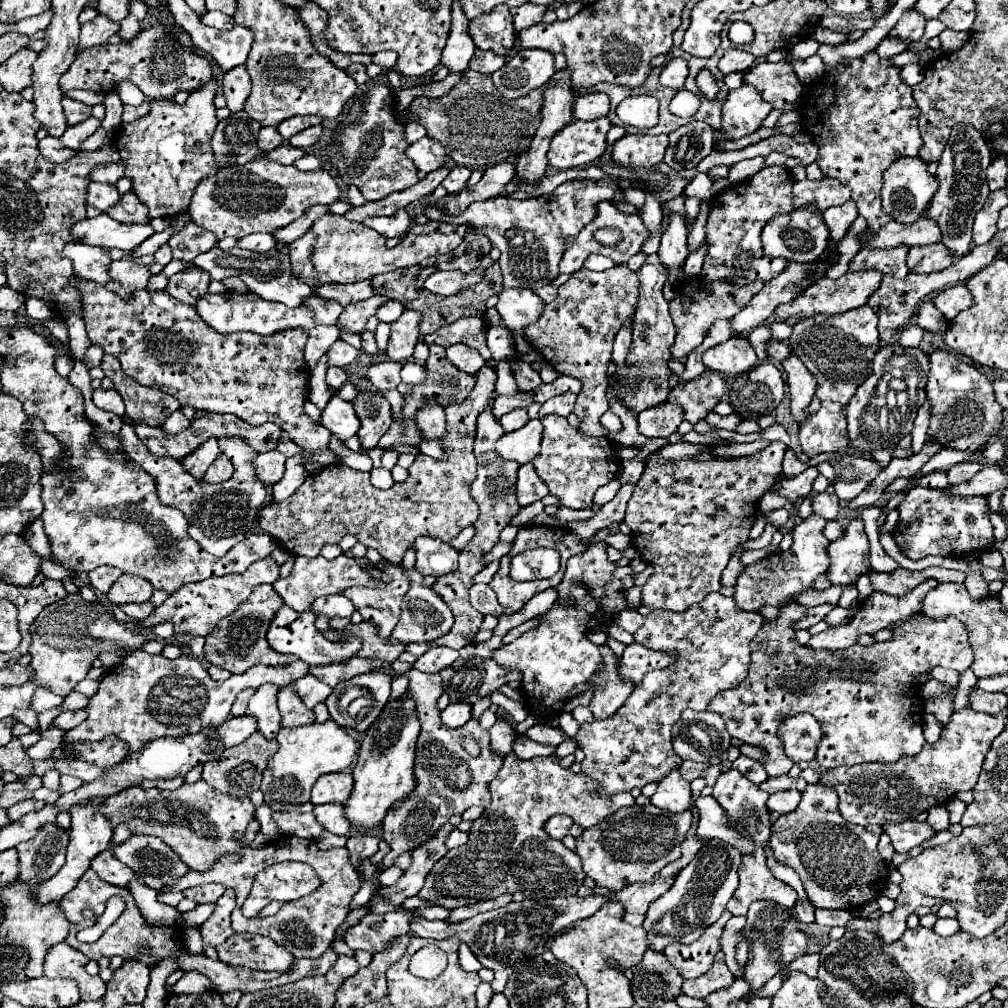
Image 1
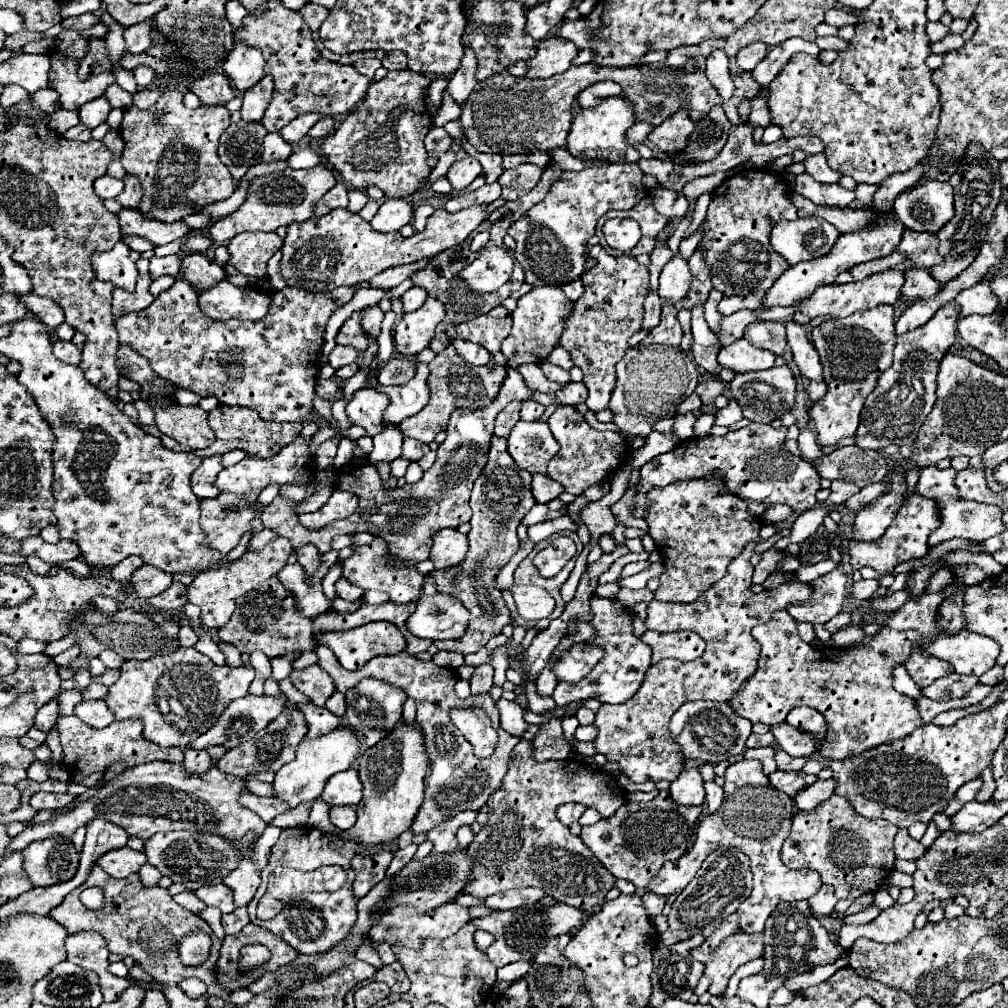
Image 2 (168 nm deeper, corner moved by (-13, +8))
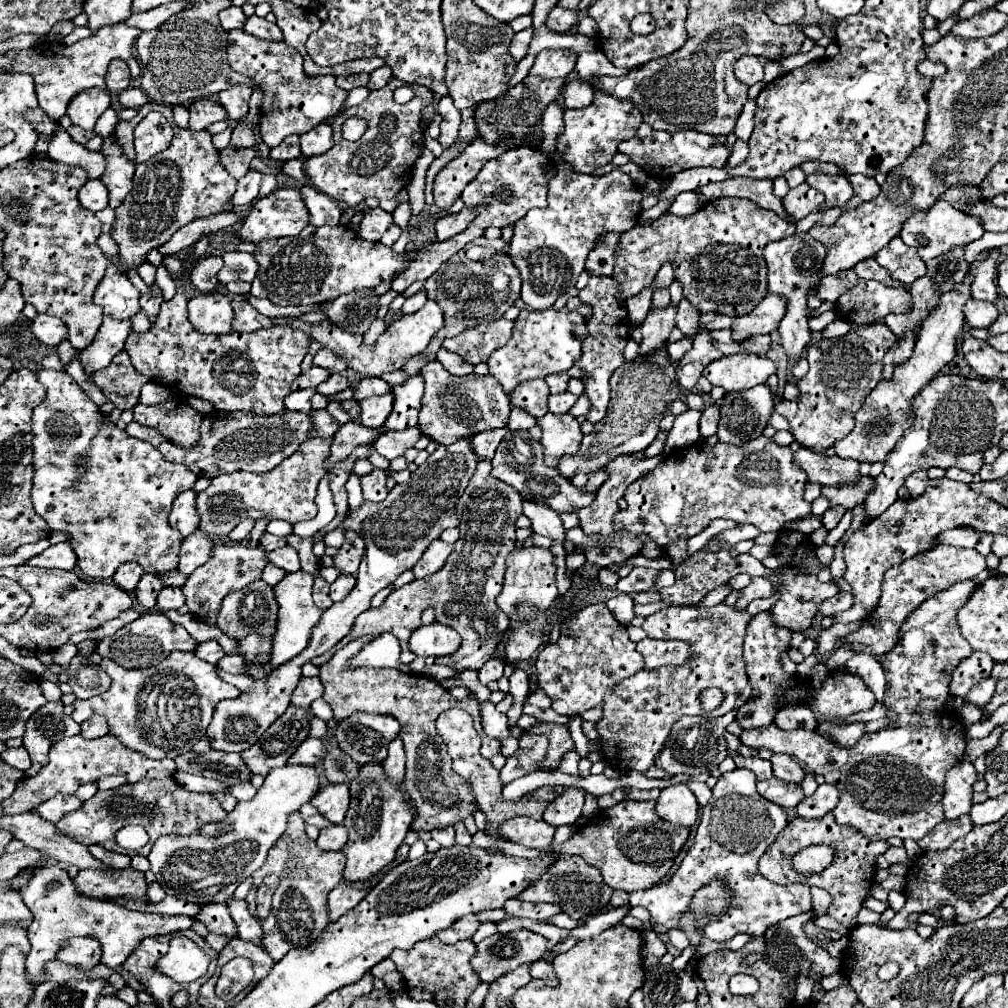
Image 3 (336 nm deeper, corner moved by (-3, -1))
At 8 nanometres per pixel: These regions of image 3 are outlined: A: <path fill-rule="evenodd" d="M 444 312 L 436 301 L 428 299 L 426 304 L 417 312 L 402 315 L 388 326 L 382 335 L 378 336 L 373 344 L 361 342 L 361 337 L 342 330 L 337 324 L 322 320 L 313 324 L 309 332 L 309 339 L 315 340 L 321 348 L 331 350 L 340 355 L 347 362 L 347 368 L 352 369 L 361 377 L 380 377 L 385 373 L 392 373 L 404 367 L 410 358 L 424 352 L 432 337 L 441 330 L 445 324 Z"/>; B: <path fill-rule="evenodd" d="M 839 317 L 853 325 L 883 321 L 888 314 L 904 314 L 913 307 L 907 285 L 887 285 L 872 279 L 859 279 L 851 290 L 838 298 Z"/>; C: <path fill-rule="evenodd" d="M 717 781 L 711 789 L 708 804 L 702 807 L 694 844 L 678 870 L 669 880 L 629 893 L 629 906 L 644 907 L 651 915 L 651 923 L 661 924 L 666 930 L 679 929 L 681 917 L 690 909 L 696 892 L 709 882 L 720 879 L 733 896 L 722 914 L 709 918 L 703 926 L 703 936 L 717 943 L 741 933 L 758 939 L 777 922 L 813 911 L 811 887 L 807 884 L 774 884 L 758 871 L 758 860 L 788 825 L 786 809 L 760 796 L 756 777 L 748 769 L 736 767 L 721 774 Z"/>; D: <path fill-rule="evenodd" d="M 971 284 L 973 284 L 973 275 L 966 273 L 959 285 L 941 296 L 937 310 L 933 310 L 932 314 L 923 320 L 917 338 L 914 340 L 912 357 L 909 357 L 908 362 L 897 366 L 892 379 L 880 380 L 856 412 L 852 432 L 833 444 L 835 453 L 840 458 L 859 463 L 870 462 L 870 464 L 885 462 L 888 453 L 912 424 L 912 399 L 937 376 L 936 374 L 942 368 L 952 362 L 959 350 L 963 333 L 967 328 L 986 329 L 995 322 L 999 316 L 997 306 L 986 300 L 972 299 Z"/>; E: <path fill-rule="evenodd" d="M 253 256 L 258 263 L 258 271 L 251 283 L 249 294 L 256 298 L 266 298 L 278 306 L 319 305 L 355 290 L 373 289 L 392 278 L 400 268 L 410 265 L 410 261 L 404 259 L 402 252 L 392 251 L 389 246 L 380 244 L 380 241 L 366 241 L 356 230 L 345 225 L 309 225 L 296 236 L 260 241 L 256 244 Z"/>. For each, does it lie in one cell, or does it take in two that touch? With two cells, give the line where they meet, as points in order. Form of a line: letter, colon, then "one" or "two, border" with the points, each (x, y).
A: one
B: one
C: one
D: two, border (971, 299), (962, 306), (966, 328)
E: one

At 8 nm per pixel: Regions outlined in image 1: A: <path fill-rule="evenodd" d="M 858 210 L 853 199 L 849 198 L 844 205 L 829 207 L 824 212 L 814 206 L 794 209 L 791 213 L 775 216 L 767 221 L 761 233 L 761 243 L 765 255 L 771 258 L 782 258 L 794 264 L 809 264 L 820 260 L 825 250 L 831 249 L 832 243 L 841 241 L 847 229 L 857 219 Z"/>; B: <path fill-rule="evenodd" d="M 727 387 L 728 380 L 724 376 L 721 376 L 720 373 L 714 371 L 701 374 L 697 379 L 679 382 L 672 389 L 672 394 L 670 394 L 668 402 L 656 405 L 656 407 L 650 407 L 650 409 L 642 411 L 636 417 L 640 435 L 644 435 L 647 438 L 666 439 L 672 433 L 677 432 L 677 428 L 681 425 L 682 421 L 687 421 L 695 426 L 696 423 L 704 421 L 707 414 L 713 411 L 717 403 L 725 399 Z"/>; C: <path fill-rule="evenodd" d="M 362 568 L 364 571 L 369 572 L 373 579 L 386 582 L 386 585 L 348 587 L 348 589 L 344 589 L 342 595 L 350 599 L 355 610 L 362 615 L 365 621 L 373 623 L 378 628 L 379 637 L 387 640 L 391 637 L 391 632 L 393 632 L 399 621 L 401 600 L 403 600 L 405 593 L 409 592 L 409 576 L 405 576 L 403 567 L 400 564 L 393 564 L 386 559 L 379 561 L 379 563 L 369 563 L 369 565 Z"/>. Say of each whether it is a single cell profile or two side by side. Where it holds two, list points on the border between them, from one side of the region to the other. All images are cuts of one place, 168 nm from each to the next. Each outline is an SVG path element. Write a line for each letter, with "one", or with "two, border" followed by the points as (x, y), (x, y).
A: two, border (822, 212), (821, 216), (828, 229), (831, 243)
B: two, border (668, 402), (670, 401), (680, 406), (683, 411), (684, 420)
C: one

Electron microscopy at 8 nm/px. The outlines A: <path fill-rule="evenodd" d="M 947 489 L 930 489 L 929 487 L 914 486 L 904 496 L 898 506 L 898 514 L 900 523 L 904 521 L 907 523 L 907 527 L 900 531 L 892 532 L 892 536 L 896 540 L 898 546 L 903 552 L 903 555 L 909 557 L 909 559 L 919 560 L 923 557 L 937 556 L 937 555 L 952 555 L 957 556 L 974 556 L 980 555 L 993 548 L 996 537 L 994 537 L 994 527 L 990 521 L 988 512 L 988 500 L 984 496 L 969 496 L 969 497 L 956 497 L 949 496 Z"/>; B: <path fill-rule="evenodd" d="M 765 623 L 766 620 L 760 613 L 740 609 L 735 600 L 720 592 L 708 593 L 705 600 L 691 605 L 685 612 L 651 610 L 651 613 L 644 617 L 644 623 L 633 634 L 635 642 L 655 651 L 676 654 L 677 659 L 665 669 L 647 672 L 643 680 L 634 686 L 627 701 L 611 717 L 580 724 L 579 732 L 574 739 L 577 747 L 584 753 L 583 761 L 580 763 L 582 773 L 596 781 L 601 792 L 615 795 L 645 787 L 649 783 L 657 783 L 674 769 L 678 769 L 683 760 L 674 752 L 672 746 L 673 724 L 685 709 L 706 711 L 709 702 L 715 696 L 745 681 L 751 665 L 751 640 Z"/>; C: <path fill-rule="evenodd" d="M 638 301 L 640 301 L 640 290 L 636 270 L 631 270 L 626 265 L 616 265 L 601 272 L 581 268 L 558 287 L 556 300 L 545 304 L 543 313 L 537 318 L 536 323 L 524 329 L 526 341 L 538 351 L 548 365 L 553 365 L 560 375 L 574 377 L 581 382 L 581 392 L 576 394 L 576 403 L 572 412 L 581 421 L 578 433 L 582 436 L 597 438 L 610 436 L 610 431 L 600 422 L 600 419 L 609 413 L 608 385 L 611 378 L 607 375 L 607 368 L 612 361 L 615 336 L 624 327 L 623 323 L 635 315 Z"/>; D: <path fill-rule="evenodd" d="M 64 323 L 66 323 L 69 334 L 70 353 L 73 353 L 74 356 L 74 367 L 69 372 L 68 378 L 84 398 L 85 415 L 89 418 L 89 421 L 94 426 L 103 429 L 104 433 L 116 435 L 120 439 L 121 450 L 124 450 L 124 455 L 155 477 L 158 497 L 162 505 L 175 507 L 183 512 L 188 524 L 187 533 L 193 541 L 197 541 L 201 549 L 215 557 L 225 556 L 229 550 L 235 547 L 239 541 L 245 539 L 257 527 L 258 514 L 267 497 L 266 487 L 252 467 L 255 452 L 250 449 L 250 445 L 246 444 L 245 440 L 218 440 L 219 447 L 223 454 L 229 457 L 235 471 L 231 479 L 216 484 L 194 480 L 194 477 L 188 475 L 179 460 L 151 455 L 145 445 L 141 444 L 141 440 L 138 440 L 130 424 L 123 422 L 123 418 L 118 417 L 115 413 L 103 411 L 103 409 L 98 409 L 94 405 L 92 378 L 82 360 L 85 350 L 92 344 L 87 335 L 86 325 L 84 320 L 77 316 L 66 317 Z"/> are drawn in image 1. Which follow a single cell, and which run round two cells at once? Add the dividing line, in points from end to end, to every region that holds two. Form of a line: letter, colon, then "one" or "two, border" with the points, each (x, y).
A: one
B: one
C: one
D: one

